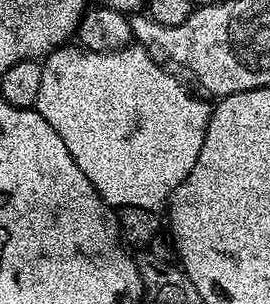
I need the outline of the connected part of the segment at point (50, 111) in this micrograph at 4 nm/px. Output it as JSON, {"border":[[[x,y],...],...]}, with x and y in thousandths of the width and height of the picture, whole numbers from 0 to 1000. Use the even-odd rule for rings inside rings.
{"border":[[[244,145],[170,178],[152,204],[159,263],[144,286],[130,359],[159,382],[159,395],[174,395],[174,408],[189,408],[189,421],[204,421],[204,434],[219,434],[233,474],[248,474],[248,500],[263,500],[278,539],[293,539],[307,579],[322,579],[322,592],[337,592],[352,632],[367,632],[374,655],[407,684],[496,678],[500,684],[593,694],[641,648],[663,605],[678,605],[678,592],[693,592],[707,553],[722,553],[722,526],[737,526],[737,487],[752,487],[752,447],[767,434],[781,372],[778,339],[726,306],[696,309],[681,276],[648,247],[622,243],[611,230],[622,227],[600,207],[574,201],[526,151],[504,145],[470,148],[452,164],[400,164],[396,171],[337,171],[285,145]]]}

